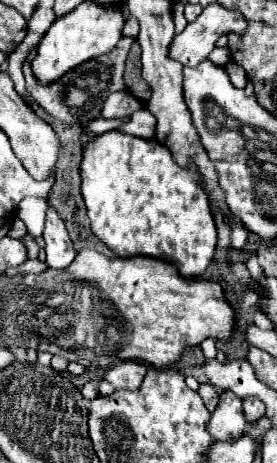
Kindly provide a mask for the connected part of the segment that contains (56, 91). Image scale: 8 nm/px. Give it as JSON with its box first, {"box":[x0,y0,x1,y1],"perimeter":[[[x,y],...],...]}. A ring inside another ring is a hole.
{"box":[23,36,135,126],"perimeter":[[[123,36],[119,40],[119,46],[115,46],[109,54],[83,62],[83,66],[77,66],[75,70],[71,70],[71,74],[65,74],[63,78],[59,78],[59,82],[51,82],[51,86],[41,86],[41,82],[35,78],[35,74],[31,74],[31,66],[25,62],[23,74],[25,74],[25,82],[27,82],[27,92],[53,118],[57,118],[65,124],[77,122],[77,124],[85,126],[91,120],[101,116],[101,106],[109,94],[123,90],[123,64],[125,64],[127,52],[133,44],[135,44],[135,38]]]}

